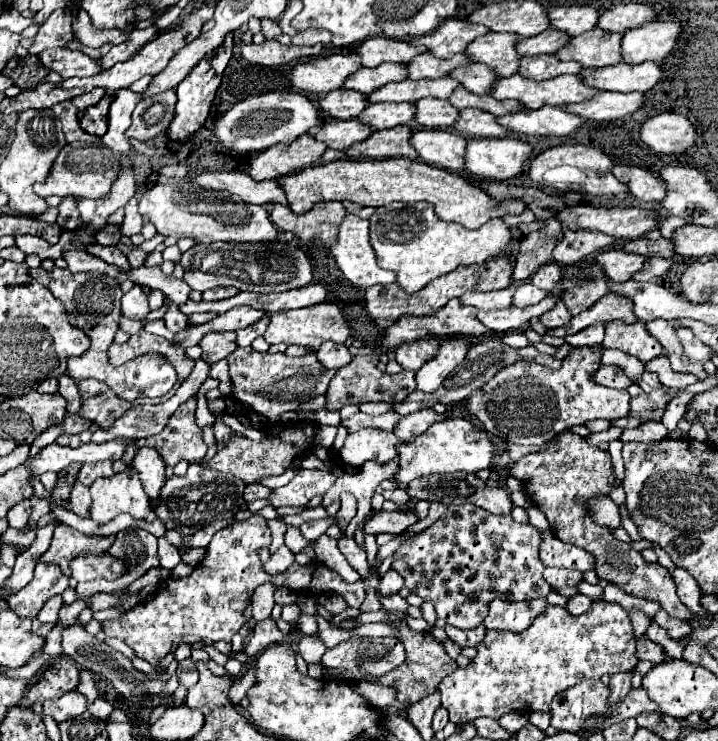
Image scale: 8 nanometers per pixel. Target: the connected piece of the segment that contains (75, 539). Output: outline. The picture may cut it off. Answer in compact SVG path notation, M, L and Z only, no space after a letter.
M59 524L55 528L51 548L45 552L45 556L41 556L41 562L59 564L63 574L71 576L69 562L75 558L75 554L79 554L79 552L107 552L111 548L111 544L113 544L113 536L93 538L93 536L85 536L77 530L73 530L67 524Z

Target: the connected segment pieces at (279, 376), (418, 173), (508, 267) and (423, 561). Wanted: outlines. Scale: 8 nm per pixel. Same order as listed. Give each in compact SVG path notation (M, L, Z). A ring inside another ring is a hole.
M237 348L225 360L229 364L229 376L233 386L231 396L269 420L279 420L285 412L295 410L301 402L325 394L331 378L335 376L335 370L325 370L315 354L291 358L287 354L269 354L255 352L253 348Z
M393 158L393 160L337 160L331 164L323 164L323 166L313 166L313 168L305 168L299 174L289 174L279 178L287 200L289 200L289 208L295 214L303 214L309 212L313 208L313 204L321 202L321 200L351 200L357 202L361 206L385 206L391 202L429 202L435 206L435 214L445 220L445 222L457 222L463 224L465 228L479 228L485 222L493 220L493 218L503 218L503 216L517 216L521 212L527 210L527 204L523 200L493 200L479 184L463 178L461 174L425 164L421 160L409 160L409 158Z
M497 256L493 260L487 260L485 264L475 264L469 268L457 268L455 272L451 272L449 276L441 276L437 280L433 280L433 284L427 284L423 290L419 290L417 294L407 294L401 290L399 284L379 284L373 288L365 290L365 302L367 302L367 312L373 316L373 320L377 322L377 326L381 328L389 328L393 326L399 318L405 316L431 316L435 314L439 308L443 308L451 298L459 298L463 292L473 290L477 286L477 292L493 292L493 290L501 290L511 286L511 278L513 278L513 266L515 260L511 258L503 258Z
M451 504L447 514L431 528L415 534L401 544L401 548L395 552L393 568L405 578L405 586L413 594L433 602L435 612L441 620L455 628L469 630L485 620L489 604L497 598L533 600L551 592L551 586L543 578L545 566L539 558L539 544L541 532L535 530L531 524L517 524L511 516L497 516L473 504Z

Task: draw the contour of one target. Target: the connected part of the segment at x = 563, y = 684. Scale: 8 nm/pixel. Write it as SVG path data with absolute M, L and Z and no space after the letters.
M595 600L589 612L581 616L571 616L563 606L547 606L533 624L523 632L503 632L487 630L481 644L475 646L477 656L465 668L457 668L453 674L445 676L439 684L441 704L449 710L449 720L453 724L465 724L475 718L487 716L499 720L507 712L549 712L551 700L557 692L579 684L585 678L601 678L603 674L629 672L637 666L635 656L635 634L627 612L619 604L605 600Z

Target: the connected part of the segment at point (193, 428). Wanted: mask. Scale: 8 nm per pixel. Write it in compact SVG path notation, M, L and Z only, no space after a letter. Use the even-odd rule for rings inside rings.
M195 398L187 400L169 420L165 432L141 440L139 446L155 448L165 466L175 466L181 460L199 464L207 454L207 444L201 438L201 428L195 422Z

